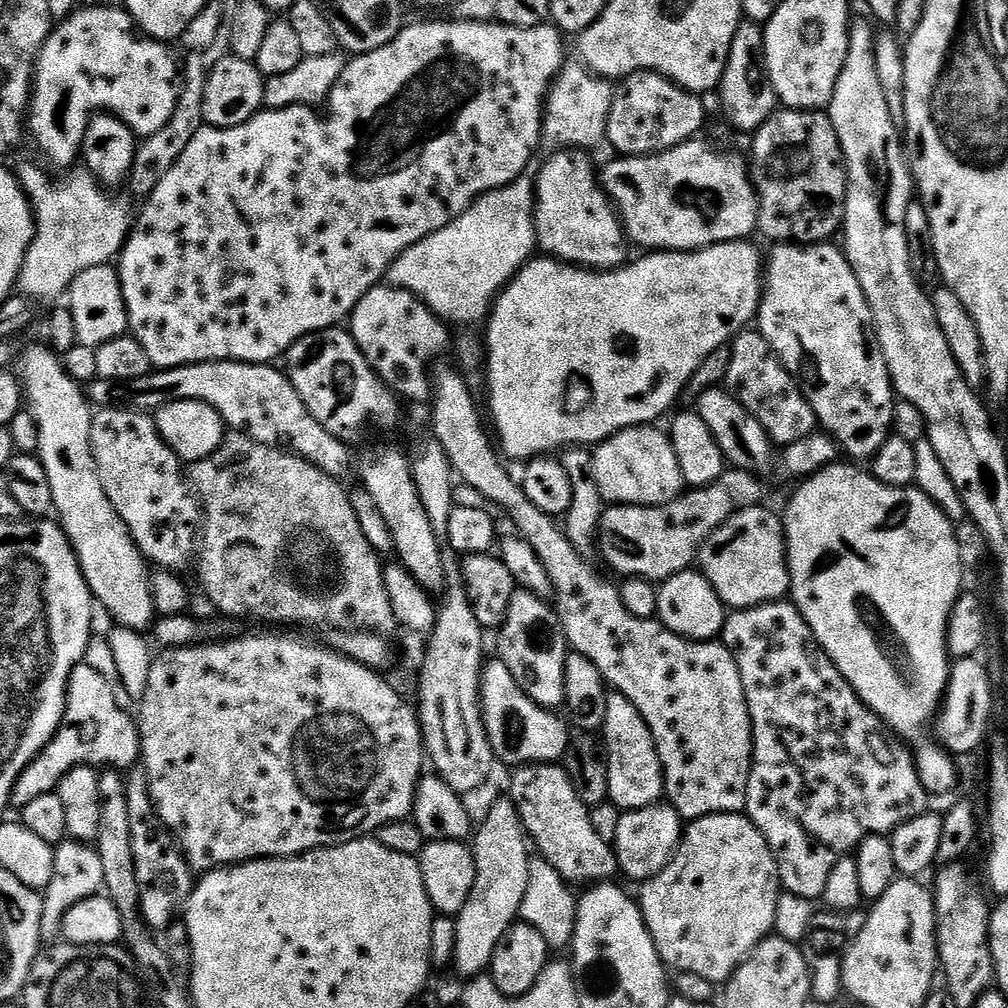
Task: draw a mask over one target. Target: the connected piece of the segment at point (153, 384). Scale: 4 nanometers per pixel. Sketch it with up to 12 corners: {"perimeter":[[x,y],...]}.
{"perimeter":[[271,363],[93,379],[97,409],[206,402],[233,432],[337,478],[349,445]]}

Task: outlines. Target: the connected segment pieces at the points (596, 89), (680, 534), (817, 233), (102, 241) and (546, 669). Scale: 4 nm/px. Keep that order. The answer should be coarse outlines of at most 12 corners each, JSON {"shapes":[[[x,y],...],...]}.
{"shapes":[[[569,59],[544,101],[552,150],[604,144],[613,85]],[[729,467],[669,504],[614,504],[598,552],[624,578],[697,563],[729,516],[763,501]],[[777,110],[751,137],[759,235],[841,231],[831,116]],[[83,166],[15,174],[36,217],[19,287],[61,299],[112,264],[130,231],[122,201]],[[518,590],[495,655],[559,709],[570,649],[553,605]]]}

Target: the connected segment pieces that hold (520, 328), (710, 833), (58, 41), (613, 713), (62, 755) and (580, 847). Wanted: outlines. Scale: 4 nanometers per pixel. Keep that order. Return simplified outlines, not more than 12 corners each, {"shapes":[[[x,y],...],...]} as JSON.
{"shapes":[[[751,239],[533,258],[486,321],[509,461],[651,425],[757,319]],[[747,815],[691,821],[640,913],[665,965],[727,982],[773,935]],[[80,6],[36,59],[26,128],[71,169],[94,114],[140,138],[181,65],[123,7]],[[613,691],[602,729],[608,800],[624,812],[664,796],[654,738]],[[79,663],[52,741],[17,778],[19,810],[70,770],[128,770],[140,730],[106,678]],[[559,763],[525,764],[510,799],[569,885],[617,875]]]}

